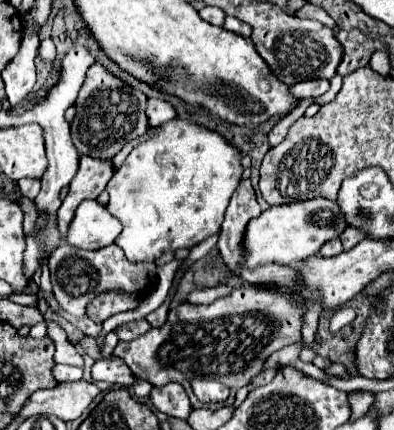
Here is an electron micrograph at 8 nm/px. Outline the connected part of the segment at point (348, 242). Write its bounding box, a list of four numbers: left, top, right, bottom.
[338,226,364,250]

